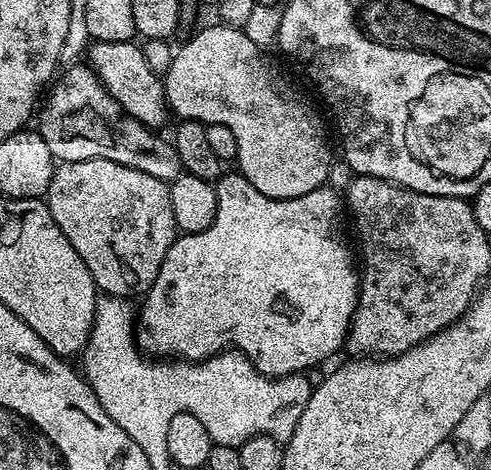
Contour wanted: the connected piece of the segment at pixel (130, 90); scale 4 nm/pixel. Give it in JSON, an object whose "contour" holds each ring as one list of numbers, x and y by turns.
{"contour":[[135,41,92,42,86,50,86,62,127,114,134,116,143,126,160,128,170,118,168,102,164,99,164,83,161,75,146,64,143,49,136,45]]}

